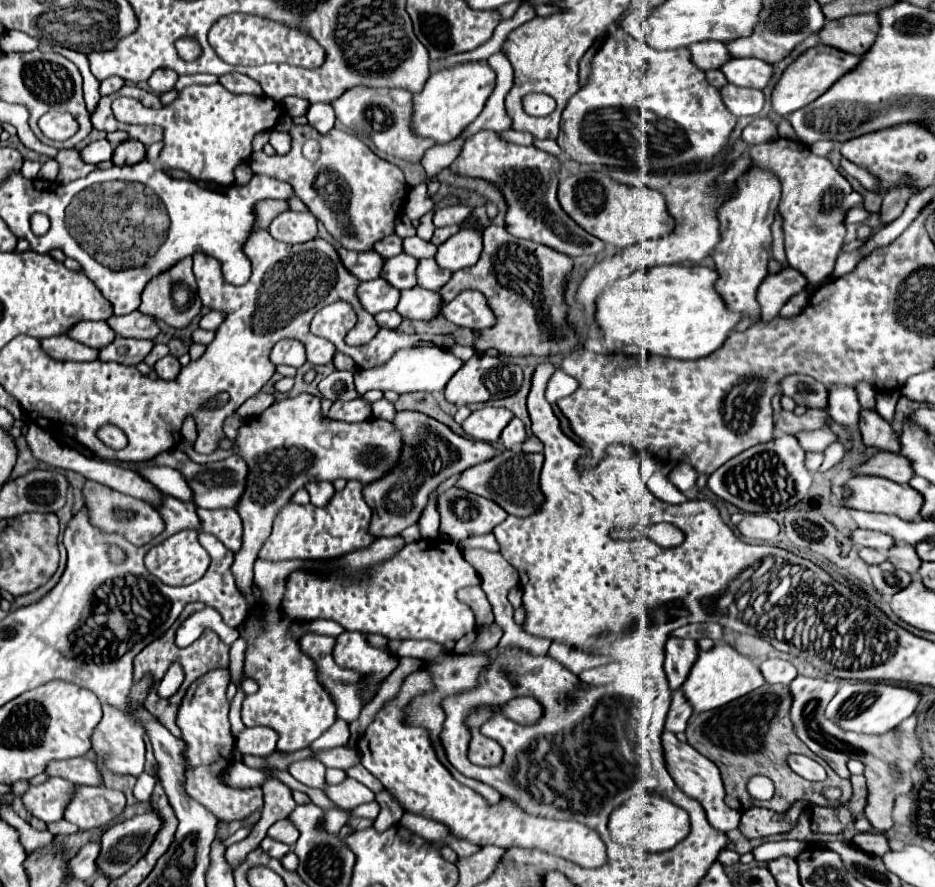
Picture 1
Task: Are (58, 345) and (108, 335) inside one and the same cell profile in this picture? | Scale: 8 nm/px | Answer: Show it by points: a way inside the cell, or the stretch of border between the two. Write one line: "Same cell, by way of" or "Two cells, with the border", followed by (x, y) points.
Two cells, with the border (67, 335), (69, 336), (69, 338), (73, 338), (73, 340), (77, 340), (77, 342), (85, 344), (85, 346), (90, 346), (91, 348), (98, 349)

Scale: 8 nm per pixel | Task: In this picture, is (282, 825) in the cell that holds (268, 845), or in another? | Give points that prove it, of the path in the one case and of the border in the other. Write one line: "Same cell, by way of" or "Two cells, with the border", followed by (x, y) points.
Two cells, with the border (267, 837), (271, 837), (273, 838), (273, 840), (278, 840), (279, 842), (284, 842), (285, 844), (288, 844), (292, 847)

